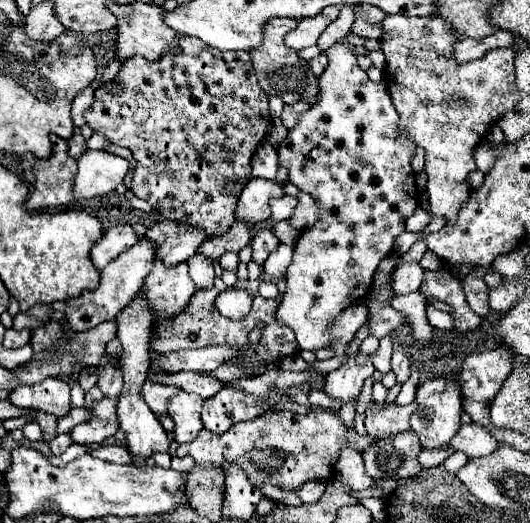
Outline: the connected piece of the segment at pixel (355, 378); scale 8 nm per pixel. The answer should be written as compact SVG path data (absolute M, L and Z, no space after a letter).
M357 351L339 369L325 377L325 393L329 397L339 399L341 405L345 405L347 401L359 395L363 381L371 377L373 371L373 355Z

